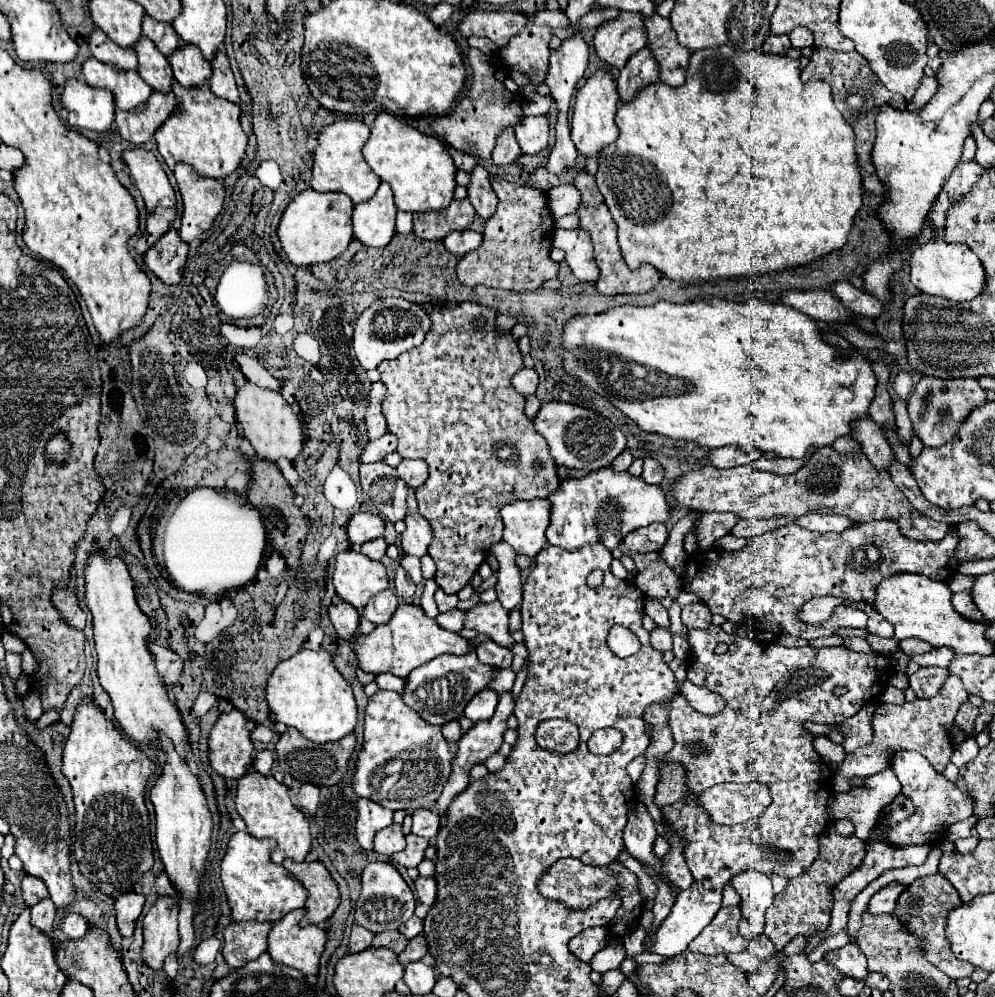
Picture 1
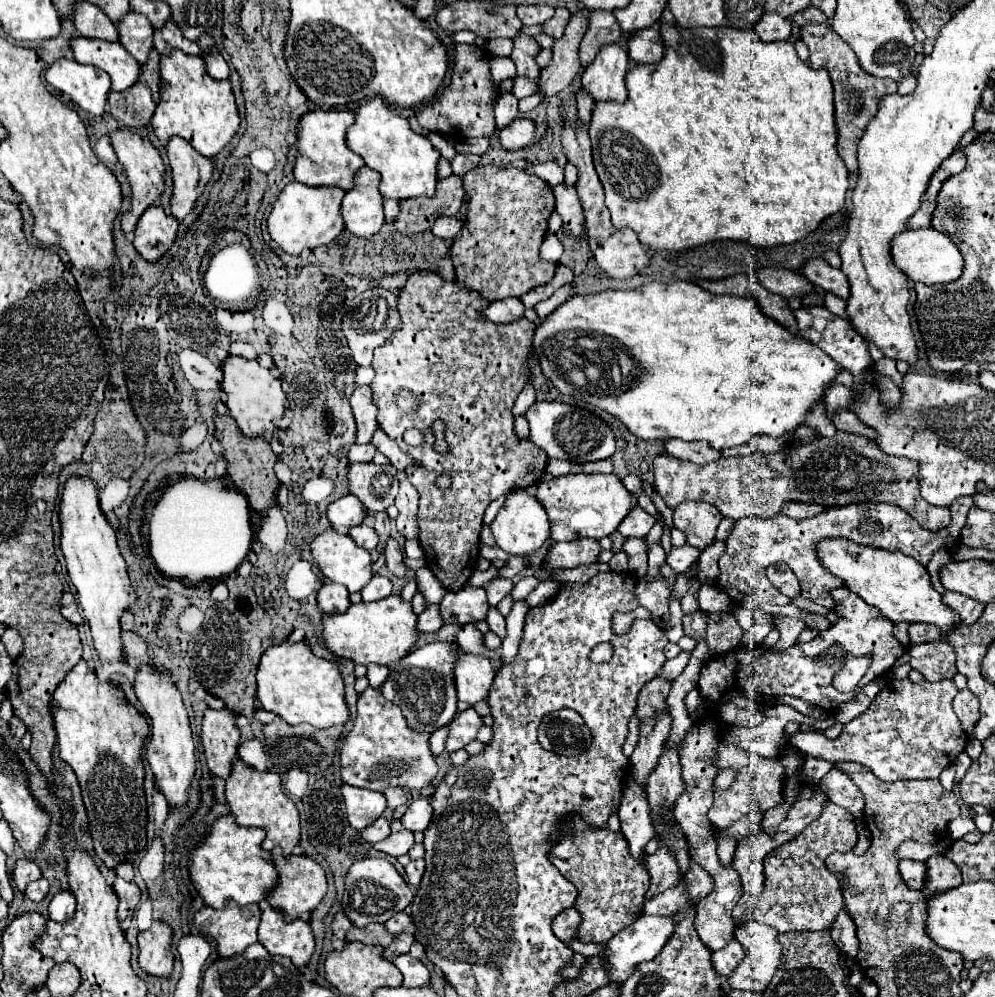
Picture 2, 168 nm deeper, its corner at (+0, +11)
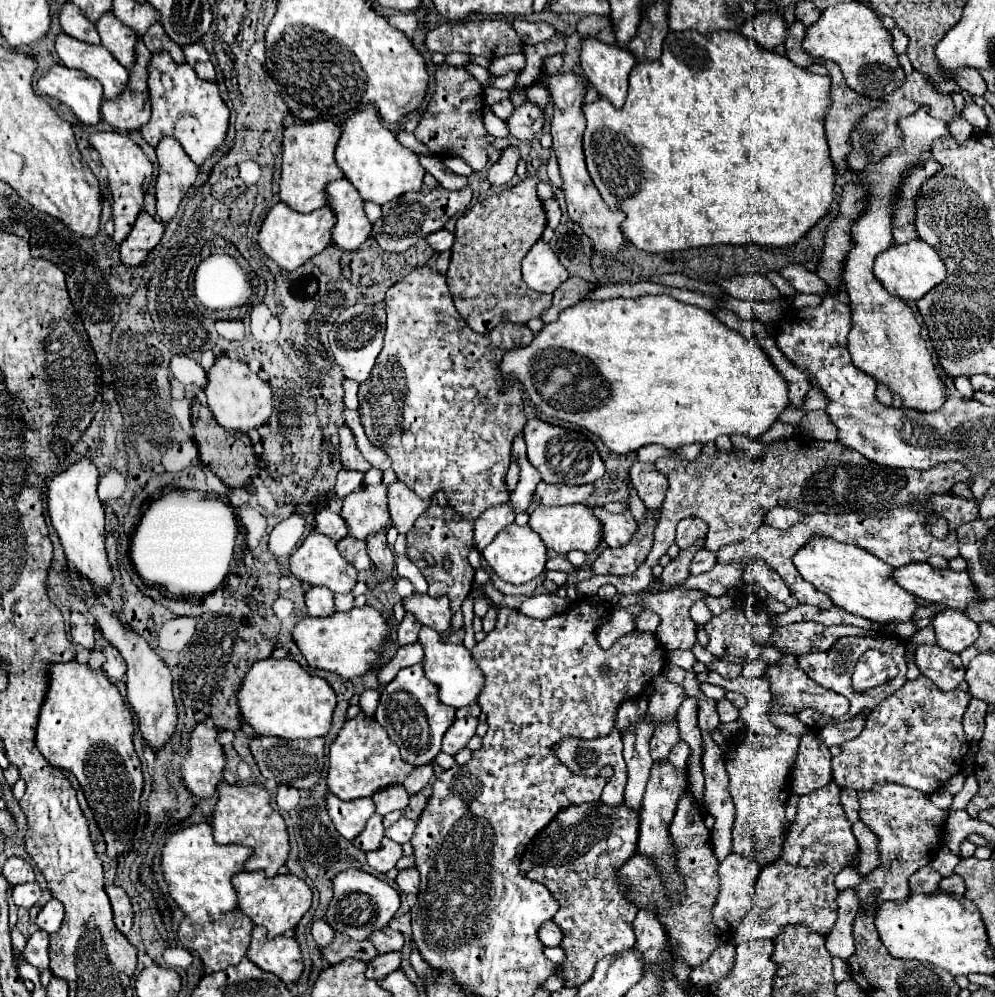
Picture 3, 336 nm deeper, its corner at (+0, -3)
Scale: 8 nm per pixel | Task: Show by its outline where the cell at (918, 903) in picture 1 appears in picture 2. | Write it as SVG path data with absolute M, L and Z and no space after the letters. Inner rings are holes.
M935 854L933 858L929 858L925 866L925 886L921 888L925 898L929 898L929 894L941 894L941 890L951 890L953 886L959 886L963 882L959 868L943 854Z

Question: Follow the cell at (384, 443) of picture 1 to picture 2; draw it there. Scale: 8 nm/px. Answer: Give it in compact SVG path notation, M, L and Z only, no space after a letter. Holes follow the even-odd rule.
M369 442L369 444L361 444L361 446L353 444L351 450L349 450L349 462L353 464L353 462L367 462L367 460L373 460L375 452L377 452L377 446L371 446L371 442Z

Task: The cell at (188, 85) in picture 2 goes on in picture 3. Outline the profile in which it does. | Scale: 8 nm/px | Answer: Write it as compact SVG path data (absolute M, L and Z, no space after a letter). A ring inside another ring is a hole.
M155 52L149 60L147 86L151 100L151 120L141 126L141 134L147 144L155 148L161 138L171 136L183 146L187 156L197 166L201 166L205 158L225 142L229 124L229 108L221 100L217 84L201 80L187 62L177 64L167 52Z

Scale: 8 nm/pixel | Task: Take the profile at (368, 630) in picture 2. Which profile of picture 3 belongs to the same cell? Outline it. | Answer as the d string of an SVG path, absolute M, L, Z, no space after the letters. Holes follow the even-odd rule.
M371 606L351 608L349 612L333 612L325 618L303 618L293 628L293 642L299 646L311 668L329 670L341 678L355 678L365 674L371 664L375 664L377 654L387 638L389 624L387 620Z

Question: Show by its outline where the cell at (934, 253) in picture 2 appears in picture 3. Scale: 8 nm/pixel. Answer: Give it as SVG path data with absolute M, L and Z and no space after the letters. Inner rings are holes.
M911 240L901 246L891 246L885 252L877 254L875 266L873 266L875 278L885 286L885 290L905 302L915 302L921 296L925 296L931 288L941 284L945 280L945 264L937 256L937 252L925 244L923 240Z

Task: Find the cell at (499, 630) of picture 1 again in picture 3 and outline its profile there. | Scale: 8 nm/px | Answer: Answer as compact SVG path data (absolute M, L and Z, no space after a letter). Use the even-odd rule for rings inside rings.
M411 594L401 600L405 612L417 616L423 626L429 626L437 632L447 632L451 626L451 608L445 596L431 598L427 594Z

